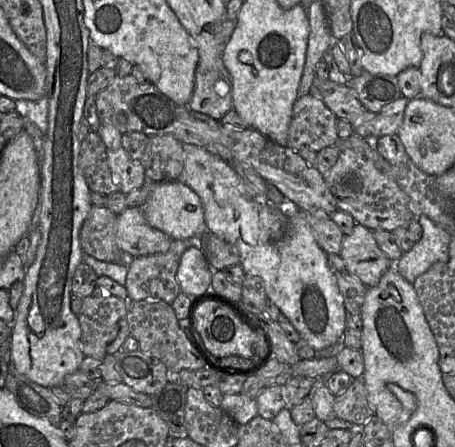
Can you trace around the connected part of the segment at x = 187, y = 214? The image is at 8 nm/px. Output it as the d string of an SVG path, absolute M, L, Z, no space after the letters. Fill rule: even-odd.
M166 180L155 183L148 199L141 207L148 224L164 232L172 240L188 239L208 232L201 199L182 180Z

